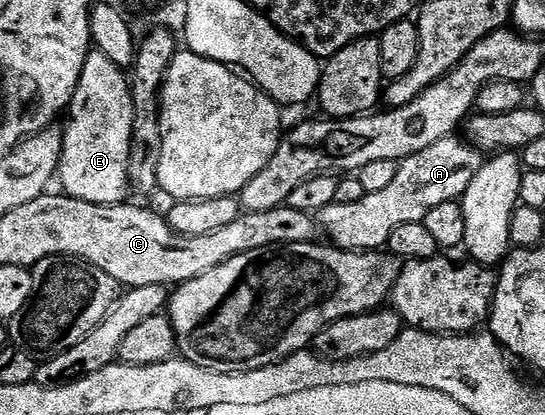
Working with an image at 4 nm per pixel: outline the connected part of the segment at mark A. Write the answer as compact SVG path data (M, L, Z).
M456 135L448 136L443 138L443 142L435 142L435 146L419 150L419 154L411 154L411 158L400 161L387 190L379 190L379 194L365 194L359 202L327 205L319 212L320 231L324 235L326 232L338 248L381 250L388 245L391 234L399 230L399 226L420 224L431 210L435 210L435 206L440 206L442 202L460 201L467 186L471 186L471 178L479 174L483 156L468 139L457 139Z

